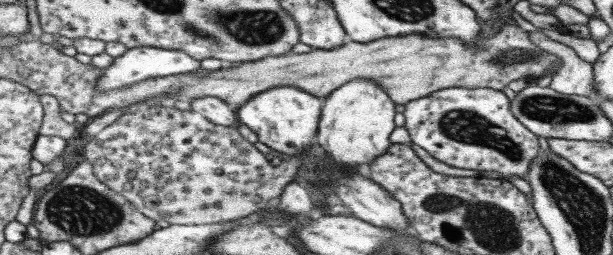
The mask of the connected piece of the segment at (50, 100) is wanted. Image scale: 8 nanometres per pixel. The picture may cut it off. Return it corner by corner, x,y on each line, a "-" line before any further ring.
40,95
40,104
43,106
43,123
39,134
42,136
58,136
73,140
77,136
77,123
68,123
60,115
58,98
50,95

